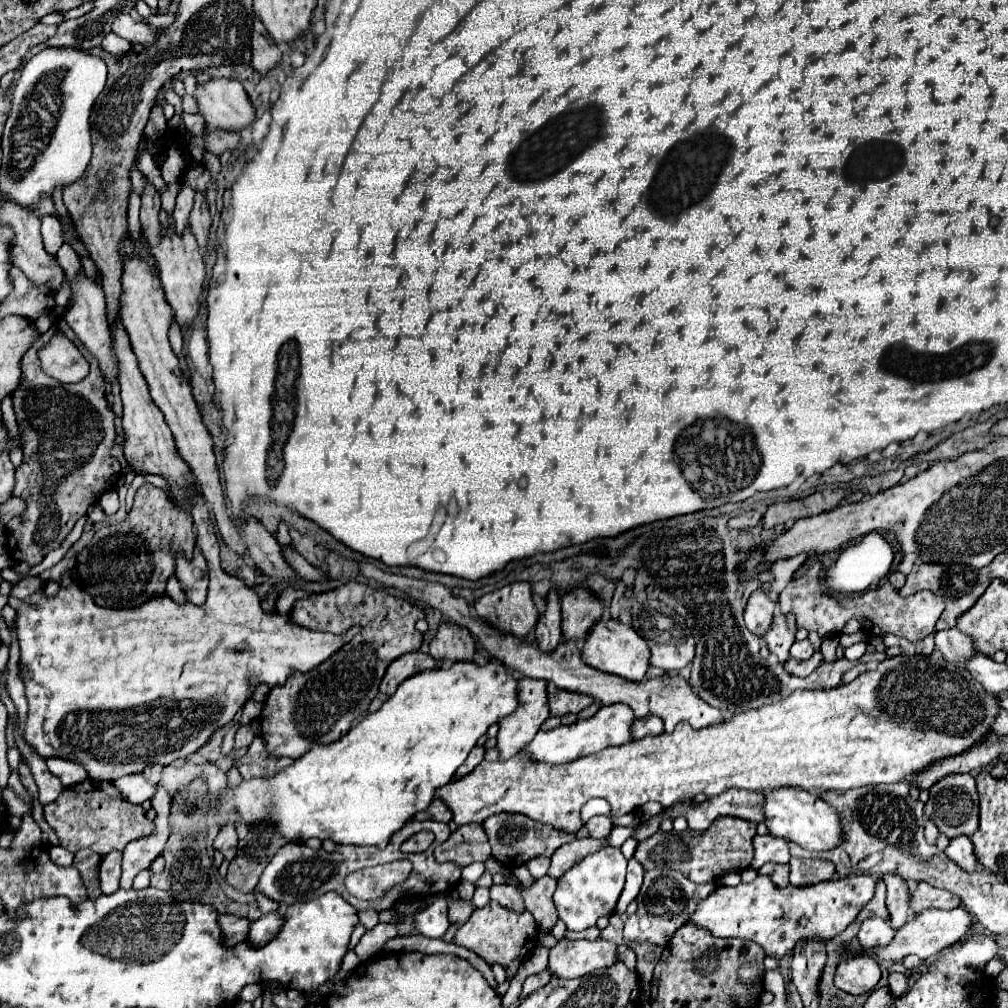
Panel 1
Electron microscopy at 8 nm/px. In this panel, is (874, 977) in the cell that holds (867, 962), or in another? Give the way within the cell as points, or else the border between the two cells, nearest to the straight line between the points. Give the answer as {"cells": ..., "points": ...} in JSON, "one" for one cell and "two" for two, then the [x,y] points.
{"cells":"one","points":[[868,970]]}

